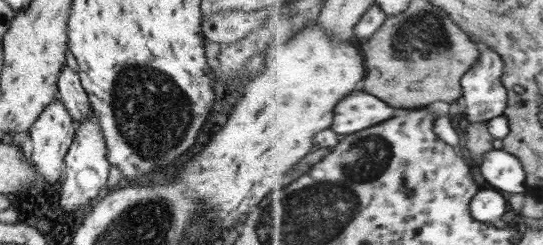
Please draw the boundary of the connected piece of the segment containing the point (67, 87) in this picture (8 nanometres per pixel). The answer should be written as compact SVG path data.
M65 64L61 66L57 78L57 96L76 127L91 114L86 92L79 83L78 75Z

